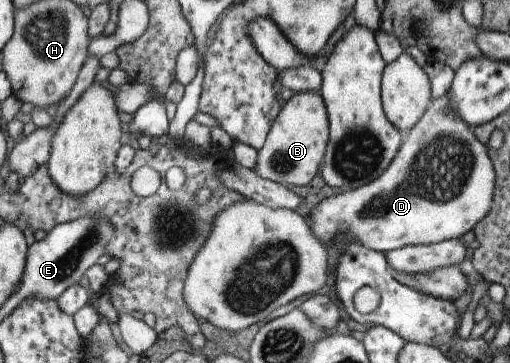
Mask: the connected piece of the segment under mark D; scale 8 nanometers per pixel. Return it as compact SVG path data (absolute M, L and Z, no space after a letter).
M447 92L442 93L439 97L432 98L432 101L428 103L419 121L415 123L409 132L404 134L397 153L395 153L391 163L383 170L383 173L379 174L379 177L358 188L337 191L335 194L321 200L321 203L316 203L310 209L308 219L305 217L311 235L314 236L316 240L319 240L320 243L325 243L325 245L331 245L337 237L343 237L343 239L347 239L349 242L356 242L367 249L385 254L391 250L402 248L403 246L429 245L445 240L460 239L466 231L472 230L478 221L488 212L494 188L494 171L490 157L486 152L487 147L475 137L473 129L470 125L467 125L466 121L456 116L451 110L447 110L449 105L450 101L448 100Z

